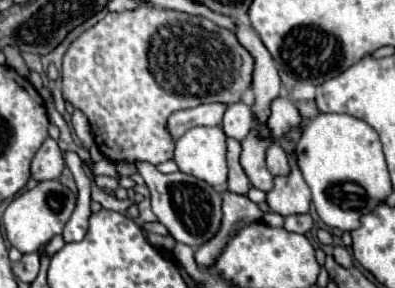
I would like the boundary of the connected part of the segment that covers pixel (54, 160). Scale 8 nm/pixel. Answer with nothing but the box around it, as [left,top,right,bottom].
[32,137,64,181]

